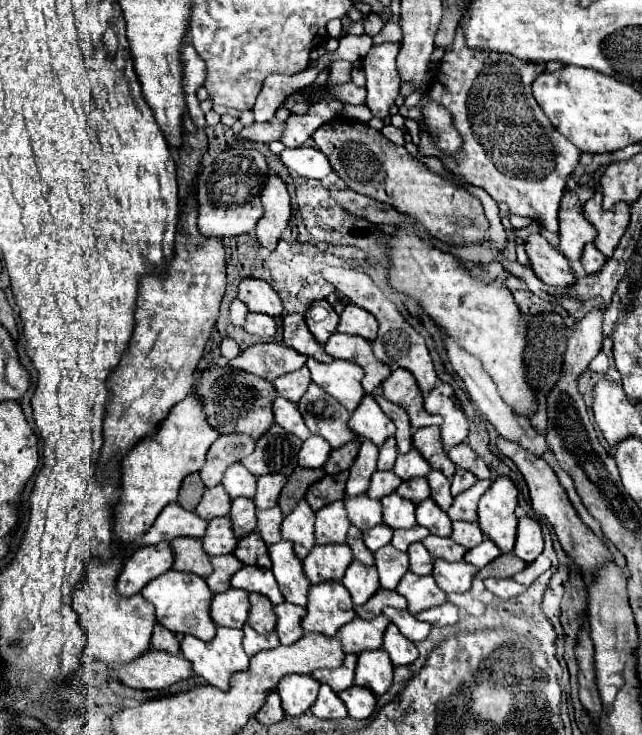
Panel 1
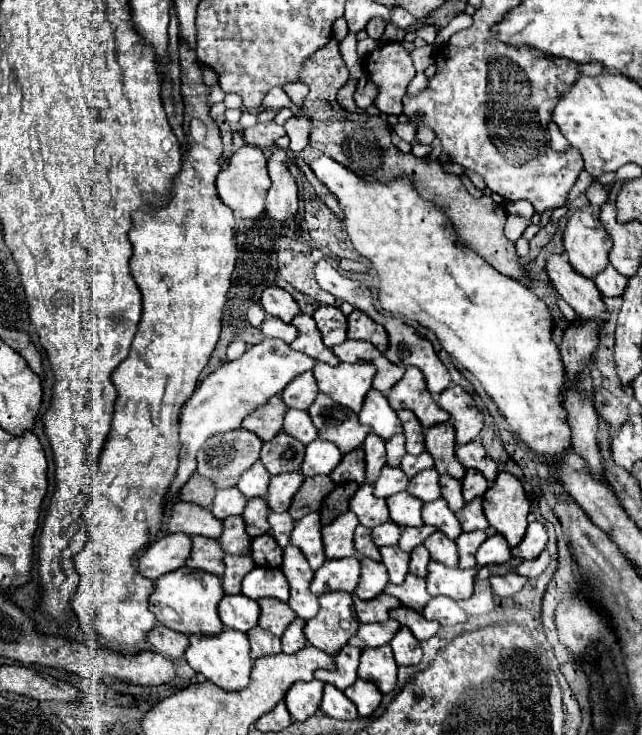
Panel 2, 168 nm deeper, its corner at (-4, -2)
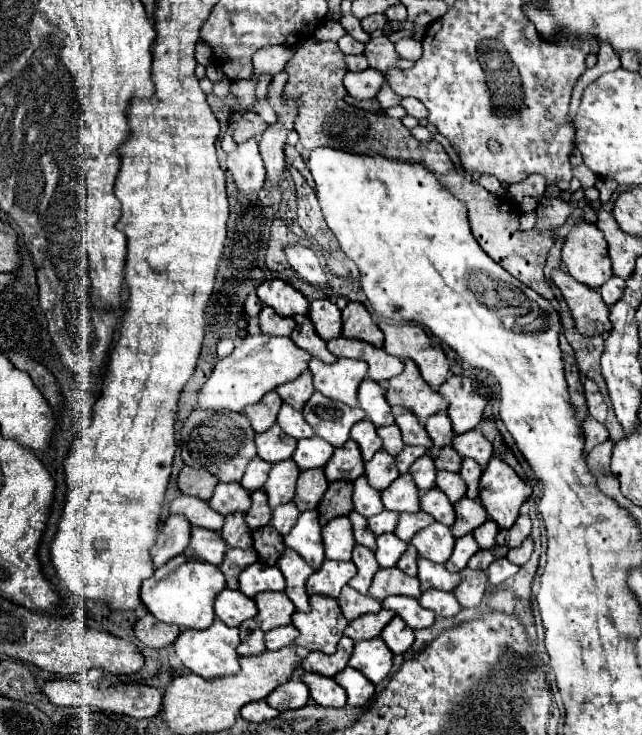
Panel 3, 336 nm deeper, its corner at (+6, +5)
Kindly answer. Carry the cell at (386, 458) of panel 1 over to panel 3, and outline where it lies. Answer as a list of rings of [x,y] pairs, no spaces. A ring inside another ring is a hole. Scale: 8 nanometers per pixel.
[[[387,425],[387,427],[379,427],[377,429],[377,435],[381,437],[383,441],[383,449],[389,451],[389,455],[399,455],[401,449],[405,447],[403,439],[401,439],[401,431],[397,425]]]

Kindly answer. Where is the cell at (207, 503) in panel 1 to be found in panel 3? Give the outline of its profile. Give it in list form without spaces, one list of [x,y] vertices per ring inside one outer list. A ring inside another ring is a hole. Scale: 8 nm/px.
[[[219,483],[215,487],[213,497],[209,499],[209,505],[221,515],[229,515],[237,511],[247,513],[251,507],[251,495],[241,487],[241,483]]]

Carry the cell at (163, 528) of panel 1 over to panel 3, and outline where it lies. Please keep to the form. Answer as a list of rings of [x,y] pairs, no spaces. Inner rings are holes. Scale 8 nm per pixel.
[[[181,495],[171,503],[171,513],[177,515],[185,515],[191,525],[195,527],[203,527],[203,529],[213,529],[213,531],[221,531],[225,517],[217,511],[213,511],[209,507],[207,501],[201,501],[197,497],[189,497],[189,495]]]

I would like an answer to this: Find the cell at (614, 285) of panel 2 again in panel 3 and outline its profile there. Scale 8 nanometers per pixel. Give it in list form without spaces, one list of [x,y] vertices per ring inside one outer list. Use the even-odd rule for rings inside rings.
[[[611,277],[611,279],[599,289],[599,293],[601,293],[601,297],[603,297],[603,301],[605,301],[607,305],[617,303],[617,301],[623,297],[623,291],[625,291],[625,281],[619,279],[619,277]]]

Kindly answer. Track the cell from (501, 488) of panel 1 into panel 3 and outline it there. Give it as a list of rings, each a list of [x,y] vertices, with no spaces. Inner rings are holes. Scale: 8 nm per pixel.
[[[499,457],[489,461],[481,477],[481,503],[501,529],[509,529],[515,523],[519,507],[529,499],[531,491],[533,489]]]

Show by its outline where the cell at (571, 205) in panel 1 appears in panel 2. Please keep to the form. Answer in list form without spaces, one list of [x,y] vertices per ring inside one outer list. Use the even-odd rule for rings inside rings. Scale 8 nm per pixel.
[[[585,204],[577,208],[567,220],[567,226],[563,230],[563,242],[565,242],[565,250],[571,266],[585,278],[595,278],[595,274],[599,274],[599,270],[603,270],[603,266],[609,264],[607,254],[611,250],[611,238],[599,222],[599,206]]]

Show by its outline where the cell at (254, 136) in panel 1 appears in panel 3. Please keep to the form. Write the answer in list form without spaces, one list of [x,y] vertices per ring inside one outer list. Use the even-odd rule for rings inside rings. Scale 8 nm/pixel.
[[[235,109],[229,115],[229,123],[233,127],[231,137],[237,145],[251,139],[251,137],[259,137],[263,133],[263,129],[267,127],[267,123],[251,109]]]

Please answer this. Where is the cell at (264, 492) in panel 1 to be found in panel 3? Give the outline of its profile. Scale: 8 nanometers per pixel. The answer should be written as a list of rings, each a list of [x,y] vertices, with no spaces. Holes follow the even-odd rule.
[[[285,459],[285,461],[273,465],[273,469],[269,473],[269,479],[265,483],[265,491],[269,495],[269,505],[271,507],[293,501],[299,473],[301,471],[299,471],[297,463],[293,463],[293,459]]]

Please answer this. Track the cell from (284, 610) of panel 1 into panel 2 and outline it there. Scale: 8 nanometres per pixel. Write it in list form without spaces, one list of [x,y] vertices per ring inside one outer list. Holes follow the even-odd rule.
[[[295,618],[295,620],[287,626],[285,634],[281,636],[283,652],[291,654],[291,652],[301,650],[301,648],[307,644],[307,638],[305,638],[305,634],[303,634],[303,626],[305,626],[305,620],[303,620],[303,618]]]

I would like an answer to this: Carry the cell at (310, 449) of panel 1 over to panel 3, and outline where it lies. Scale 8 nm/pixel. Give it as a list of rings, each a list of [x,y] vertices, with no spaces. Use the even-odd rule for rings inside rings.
[[[311,437],[311,439],[303,439],[297,443],[297,451],[293,455],[293,461],[297,463],[297,467],[301,471],[307,469],[315,469],[315,467],[325,467],[327,461],[333,455],[333,445],[323,441],[321,437]]]

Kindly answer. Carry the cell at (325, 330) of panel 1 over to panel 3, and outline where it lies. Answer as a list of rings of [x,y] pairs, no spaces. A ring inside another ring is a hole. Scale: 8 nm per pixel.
[[[317,299],[311,303],[309,319],[315,325],[315,331],[321,339],[331,341],[341,335],[341,311],[329,299]]]

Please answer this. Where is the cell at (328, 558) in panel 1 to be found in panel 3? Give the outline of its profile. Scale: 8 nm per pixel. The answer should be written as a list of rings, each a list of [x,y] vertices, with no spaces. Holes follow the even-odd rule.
[[[329,561],[321,565],[309,579],[307,579],[307,593],[309,595],[329,595],[333,599],[339,597],[343,585],[355,577],[355,563],[353,561]]]

